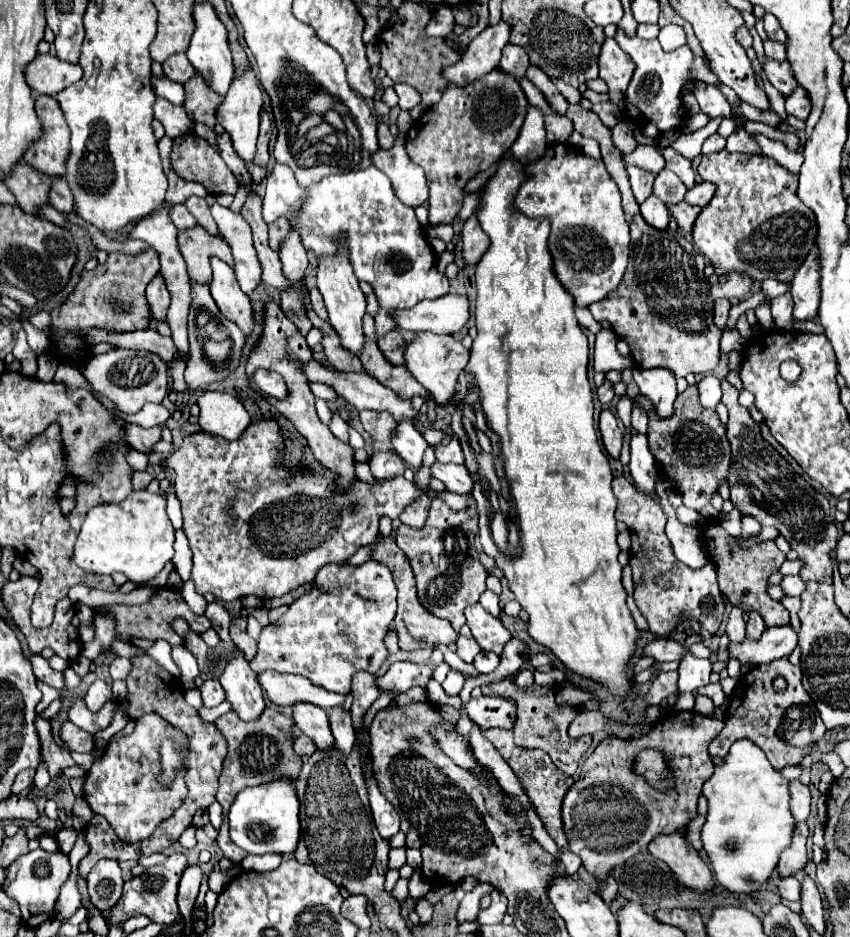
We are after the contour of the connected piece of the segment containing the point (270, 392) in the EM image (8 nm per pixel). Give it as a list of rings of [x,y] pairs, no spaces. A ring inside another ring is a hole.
[[[262,370],[254,372],[252,378],[248,378],[250,390],[258,396],[270,396],[274,400],[284,400],[284,396],[288,396],[288,388],[284,384],[284,380],[270,370]]]

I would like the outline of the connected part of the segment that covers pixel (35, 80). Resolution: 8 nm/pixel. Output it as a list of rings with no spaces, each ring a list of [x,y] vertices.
[[[38,54],[24,70],[24,76],[34,94],[56,96],[60,90],[82,78],[82,68],[58,60],[52,54]]]

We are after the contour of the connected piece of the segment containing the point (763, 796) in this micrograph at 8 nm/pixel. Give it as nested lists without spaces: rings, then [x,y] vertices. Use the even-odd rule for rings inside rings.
[[[738,740],[732,744],[724,762],[716,766],[714,774],[704,782],[702,794],[708,800],[708,816],[702,828],[704,850],[712,862],[716,880],[730,892],[754,892],[774,872],[780,852],[790,844],[794,832],[794,818],[790,814],[788,780],[772,768],[766,754],[750,740]]]

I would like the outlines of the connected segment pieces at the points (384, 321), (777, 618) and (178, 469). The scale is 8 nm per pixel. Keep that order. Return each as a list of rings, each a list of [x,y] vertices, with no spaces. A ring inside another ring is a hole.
[[[378,312],[378,314],[376,314],[376,334],[378,334],[378,336],[390,332],[394,326],[396,326],[396,324],[394,324],[394,320],[390,318],[388,312]]]
[[[744,516],[742,518],[742,536],[740,538],[732,538],[728,536],[716,520],[710,520],[708,522],[708,528],[704,532],[706,536],[706,546],[708,546],[708,554],[710,554],[710,560],[716,564],[718,568],[718,582],[720,582],[720,590],[722,594],[730,600],[732,606],[738,606],[740,610],[744,612],[752,612],[752,610],[758,610],[760,616],[764,618],[766,626],[784,626],[790,622],[790,614],[788,610],[778,602],[778,600],[772,600],[766,592],[766,586],[768,586],[768,576],[778,572],[780,564],[786,560],[784,554],[776,548],[776,544],[772,540],[768,542],[760,542],[758,546],[754,546],[750,552],[740,552],[736,548],[738,540],[742,538],[748,538],[748,536],[756,536],[760,532],[760,524],[750,518],[750,516]]]
[[[262,420],[250,424],[238,440],[224,440],[220,436],[208,436],[206,432],[190,434],[180,448],[164,458],[162,468],[172,470],[176,476],[174,490],[182,504],[184,532],[194,554],[192,582],[196,584],[198,594],[208,592],[226,602],[248,594],[258,598],[284,596],[298,586],[310,584],[324,564],[346,562],[360,546],[374,542],[378,534],[378,518],[382,514],[398,518],[412,500],[424,494],[416,482],[410,482],[404,476],[384,482],[378,480],[376,486],[356,482],[346,494],[342,494],[336,490],[334,482],[314,474],[292,478],[280,460],[280,450],[282,438],[278,424],[274,420]]]

